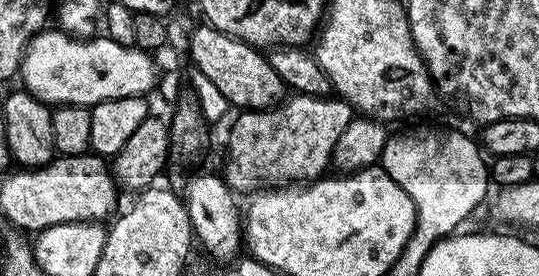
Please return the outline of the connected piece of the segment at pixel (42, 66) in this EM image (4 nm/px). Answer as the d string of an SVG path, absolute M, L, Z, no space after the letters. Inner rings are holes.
M45 29L32 37L24 48L24 58L20 60L18 79L23 90L49 105L78 105L93 108L97 103L107 99L121 99L131 95L147 96L151 87L158 83L158 68L153 56L147 51L141 51L135 45L116 43L107 37L73 38L61 29Z

